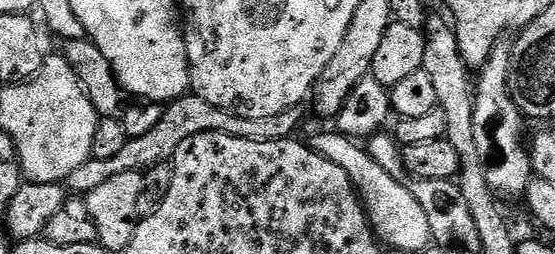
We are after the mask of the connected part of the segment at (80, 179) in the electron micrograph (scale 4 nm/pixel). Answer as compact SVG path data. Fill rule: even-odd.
M191 92L176 98L173 102L167 103L160 111L158 124L150 128L150 132L145 132L143 136L130 138L126 148L121 148L116 155L107 160L94 160L89 158L86 164L82 164L74 172L70 172L66 183L67 189L76 196L86 196L94 192L101 184L106 184L106 180L114 176L122 176L122 172L134 172L149 170L151 166L157 166L163 162L168 162L174 156L178 144L182 140L190 140L190 136L198 136L206 132L218 132L219 134L229 134L238 136L242 140L282 140L291 138L297 132L300 121L303 120L303 109L300 106L286 108L286 112L278 112L278 116L266 116L266 120L246 120L246 116L231 114L229 110L214 108L214 104L206 104L197 94Z

